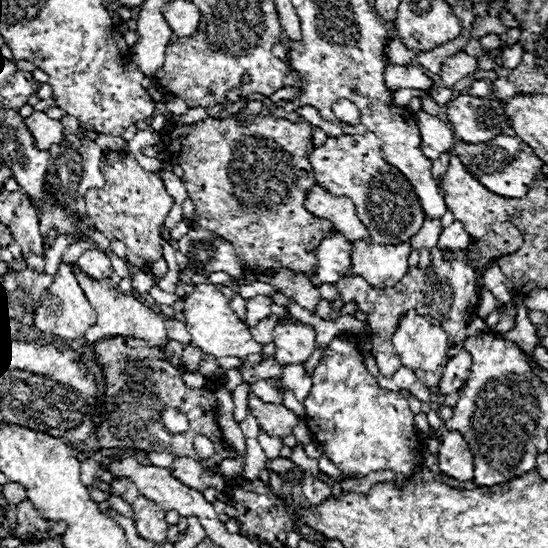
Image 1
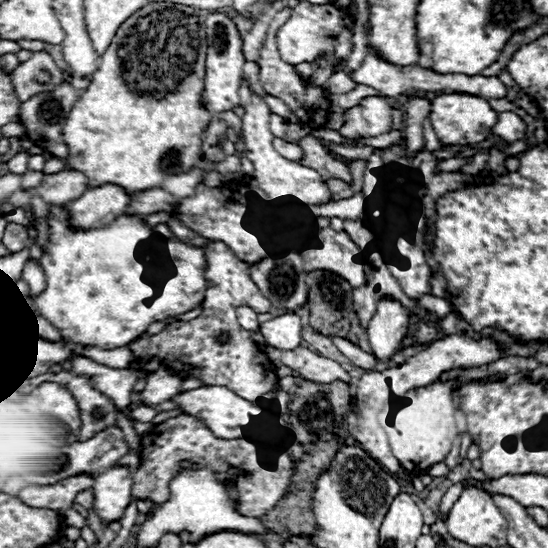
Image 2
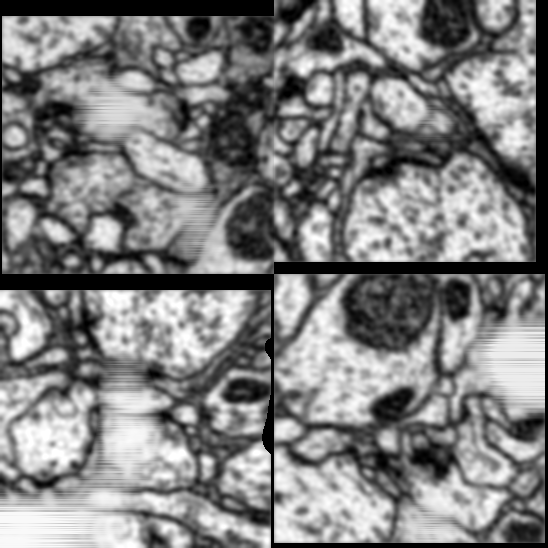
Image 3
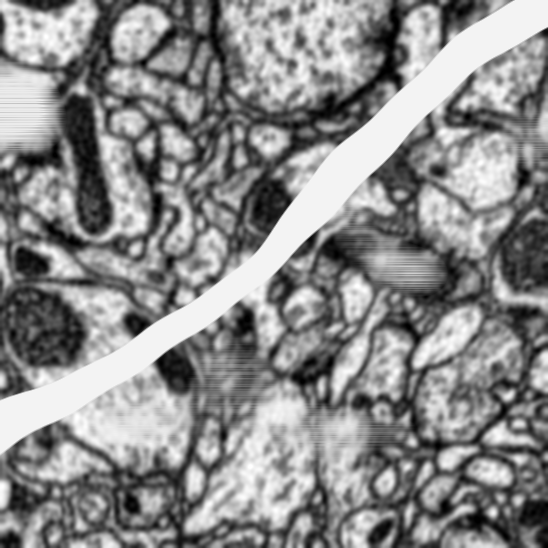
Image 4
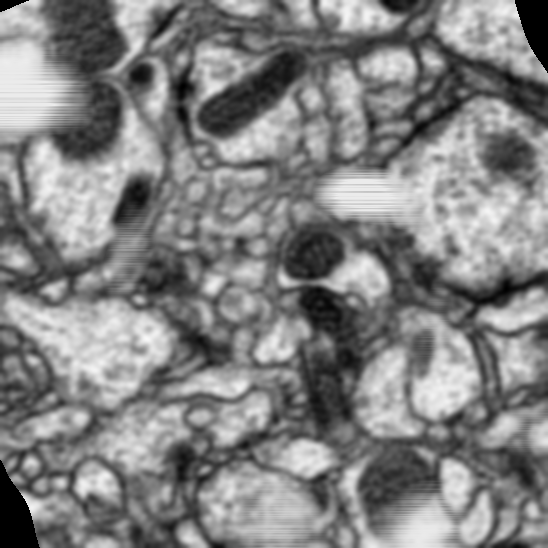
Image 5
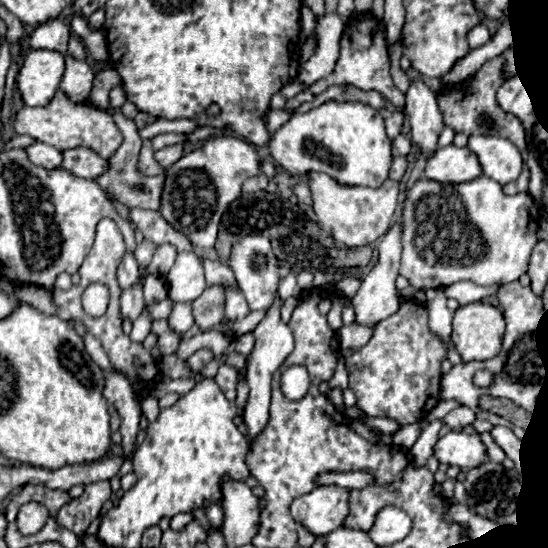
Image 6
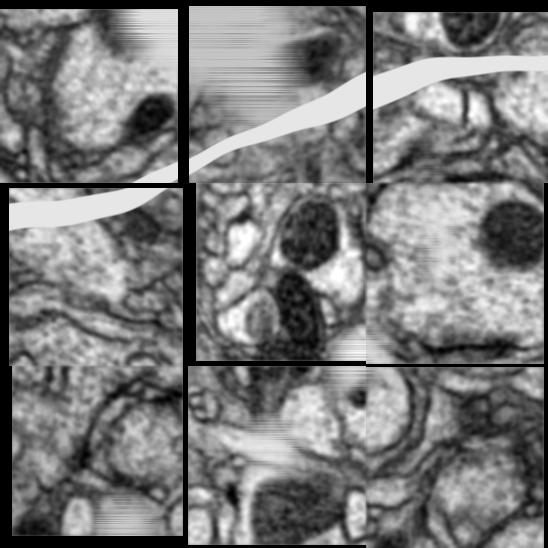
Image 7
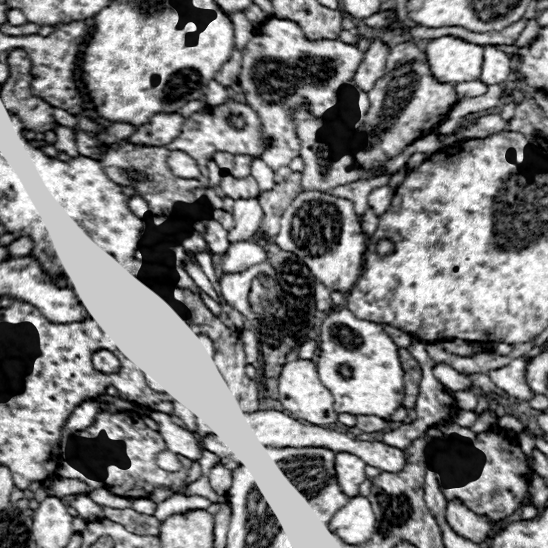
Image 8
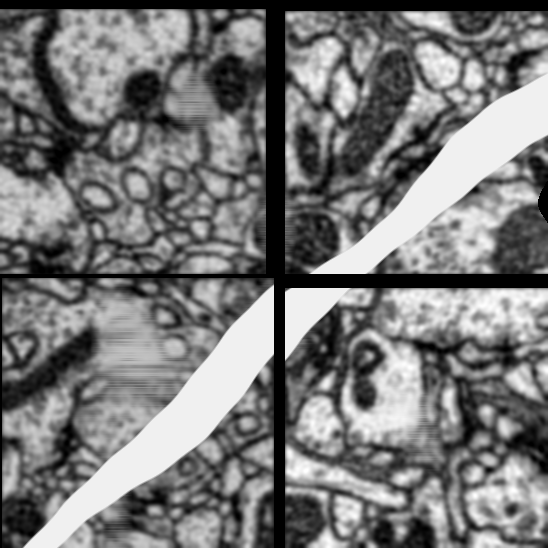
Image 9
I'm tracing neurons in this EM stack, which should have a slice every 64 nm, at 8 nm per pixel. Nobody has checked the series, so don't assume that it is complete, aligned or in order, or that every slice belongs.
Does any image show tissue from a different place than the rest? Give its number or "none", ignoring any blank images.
1

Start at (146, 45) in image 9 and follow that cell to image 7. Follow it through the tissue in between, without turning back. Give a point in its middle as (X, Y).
(109, 82)

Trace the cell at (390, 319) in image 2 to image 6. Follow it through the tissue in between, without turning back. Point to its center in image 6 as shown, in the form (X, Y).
(194, 191)

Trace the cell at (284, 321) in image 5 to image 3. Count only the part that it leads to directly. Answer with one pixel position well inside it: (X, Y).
(204, 68)

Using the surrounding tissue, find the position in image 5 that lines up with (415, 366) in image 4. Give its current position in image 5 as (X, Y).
(249, 446)

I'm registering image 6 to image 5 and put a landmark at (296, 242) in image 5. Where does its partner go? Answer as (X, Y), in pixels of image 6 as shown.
(178, 211)

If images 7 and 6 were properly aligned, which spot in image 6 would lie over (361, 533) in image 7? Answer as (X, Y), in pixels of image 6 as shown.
(469, 162)

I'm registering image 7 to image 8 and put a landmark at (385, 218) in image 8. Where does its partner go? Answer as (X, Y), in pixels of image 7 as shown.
(366, 224)

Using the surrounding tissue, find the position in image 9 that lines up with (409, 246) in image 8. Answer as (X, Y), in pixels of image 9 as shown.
(421, 265)

